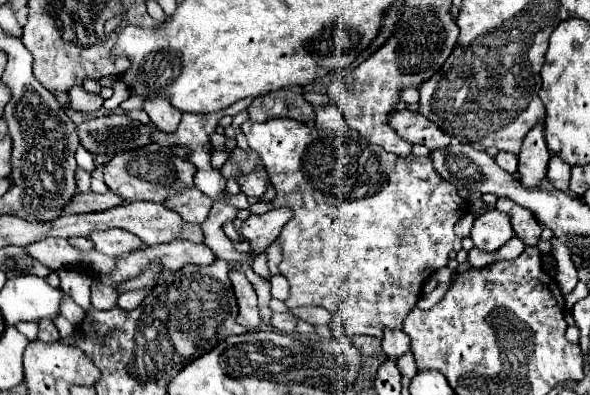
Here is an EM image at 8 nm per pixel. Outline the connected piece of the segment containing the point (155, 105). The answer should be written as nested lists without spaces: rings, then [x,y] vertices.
[[[147,99],[143,111],[149,115],[153,125],[165,133],[175,133],[183,115],[171,103],[165,103],[165,99]]]

